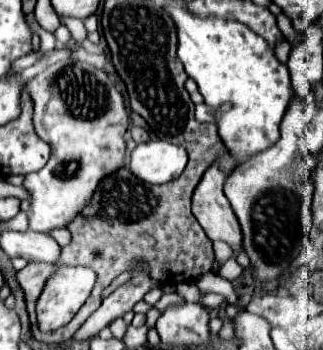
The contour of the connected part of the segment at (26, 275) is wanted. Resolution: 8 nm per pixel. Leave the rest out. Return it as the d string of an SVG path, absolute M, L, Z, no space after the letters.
M29 262L23 270L17 272L17 282L25 292L29 316L37 316L35 304L43 292L43 286L47 284L47 278L51 278L55 272L57 272L55 264L47 264L47 262Z

